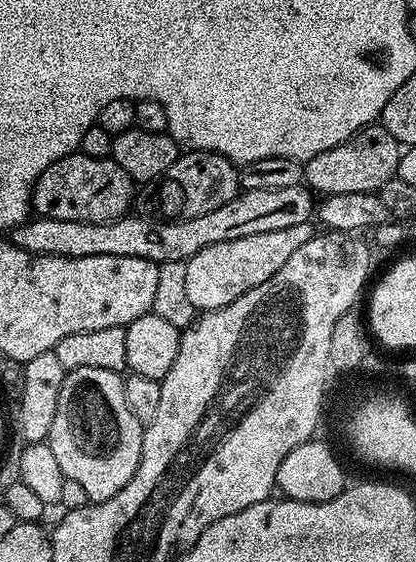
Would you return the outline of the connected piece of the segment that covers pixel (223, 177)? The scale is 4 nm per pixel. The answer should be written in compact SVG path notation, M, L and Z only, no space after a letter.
M190 150L181 153L179 160L170 164L156 188L156 206L164 213L161 215L165 219L206 216L206 212L214 212L214 208L230 204L230 200L240 193L240 171L237 163L231 162L226 156L209 150Z

